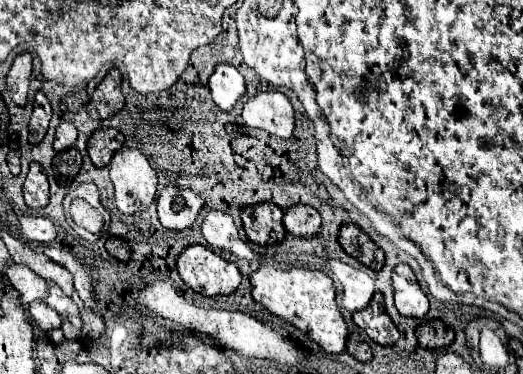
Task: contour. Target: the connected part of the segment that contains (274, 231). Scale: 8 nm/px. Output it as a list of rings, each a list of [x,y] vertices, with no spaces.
[[[267,201],[257,205],[247,205],[241,209],[243,229],[247,237],[259,245],[279,243],[285,237],[285,227],[281,217],[283,211],[275,203],[267,203]]]

